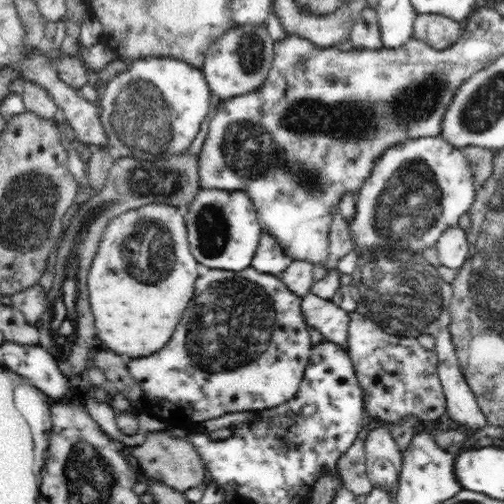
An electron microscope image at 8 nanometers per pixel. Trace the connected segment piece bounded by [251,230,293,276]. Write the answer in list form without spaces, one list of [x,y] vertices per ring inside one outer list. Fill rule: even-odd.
[[[263,230],[251,266],[260,272],[280,276],[292,261],[293,259],[288,258],[276,240]]]

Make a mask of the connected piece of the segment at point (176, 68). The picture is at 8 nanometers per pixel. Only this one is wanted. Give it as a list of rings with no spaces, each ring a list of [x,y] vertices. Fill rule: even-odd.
[[[144,58],[114,76],[105,88],[97,113],[114,159],[135,157],[154,161],[188,152],[202,123],[210,114],[213,97],[202,70],[174,58]]]

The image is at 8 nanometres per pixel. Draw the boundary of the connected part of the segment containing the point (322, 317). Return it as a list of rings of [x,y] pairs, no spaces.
[[[312,292],[303,296],[301,309],[308,326],[322,333],[325,340],[345,346],[349,336],[349,312]]]

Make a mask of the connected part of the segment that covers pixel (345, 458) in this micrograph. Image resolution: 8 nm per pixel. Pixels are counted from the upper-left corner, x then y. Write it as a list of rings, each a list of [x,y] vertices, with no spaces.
[[[354,441],[354,444],[339,456],[336,471],[343,480],[343,486],[356,496],[370,494],[374,488],[367,475],[364,441]]]

